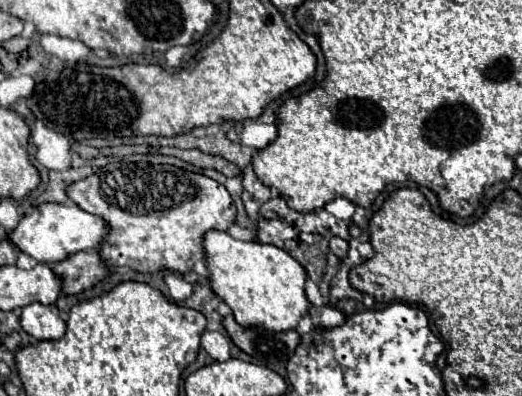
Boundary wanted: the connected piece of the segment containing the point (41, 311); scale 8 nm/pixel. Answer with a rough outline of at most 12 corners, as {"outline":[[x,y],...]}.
{"outline":[[27,304],[23,330],[37,340],[59,340],[65,320],[55,304]]}

